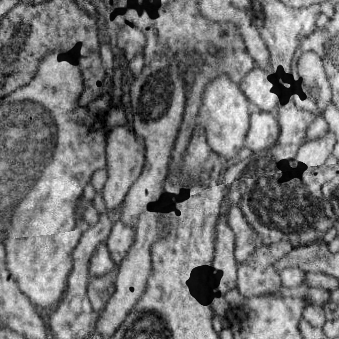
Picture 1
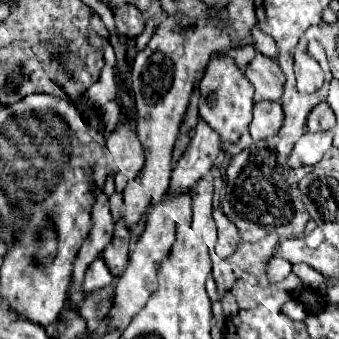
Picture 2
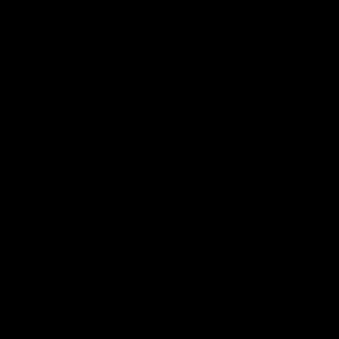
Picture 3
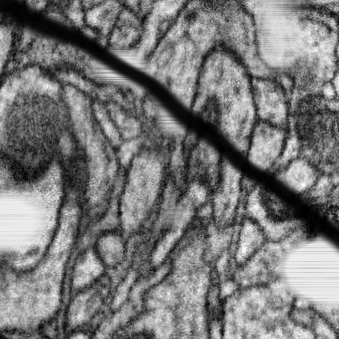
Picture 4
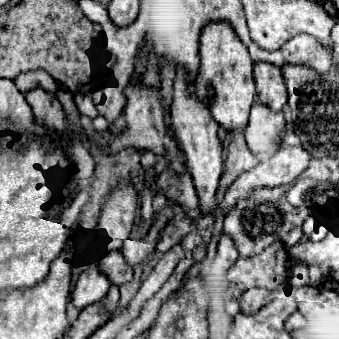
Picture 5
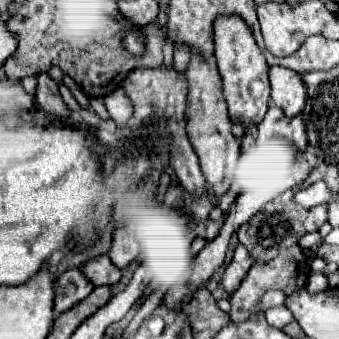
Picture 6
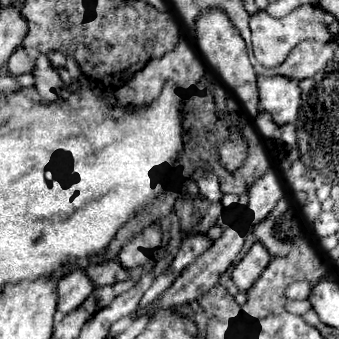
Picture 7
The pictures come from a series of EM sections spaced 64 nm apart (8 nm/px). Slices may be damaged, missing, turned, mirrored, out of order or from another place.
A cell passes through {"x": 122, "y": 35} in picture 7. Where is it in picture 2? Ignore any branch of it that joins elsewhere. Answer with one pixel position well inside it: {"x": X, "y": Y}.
{"x": 51, "y": 37}

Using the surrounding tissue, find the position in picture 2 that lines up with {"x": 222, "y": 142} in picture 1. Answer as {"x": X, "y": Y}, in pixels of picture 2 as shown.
{"x": 224, "y": 130}

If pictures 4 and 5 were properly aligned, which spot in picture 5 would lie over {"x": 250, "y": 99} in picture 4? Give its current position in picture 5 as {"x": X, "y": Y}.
{"x": 248, "y": 81}

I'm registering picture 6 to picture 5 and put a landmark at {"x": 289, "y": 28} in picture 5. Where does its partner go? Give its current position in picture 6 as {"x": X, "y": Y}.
{"x": 302, "y": 32}

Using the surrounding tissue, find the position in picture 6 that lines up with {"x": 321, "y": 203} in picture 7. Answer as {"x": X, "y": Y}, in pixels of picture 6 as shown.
{"x": 338, "y": 193}

